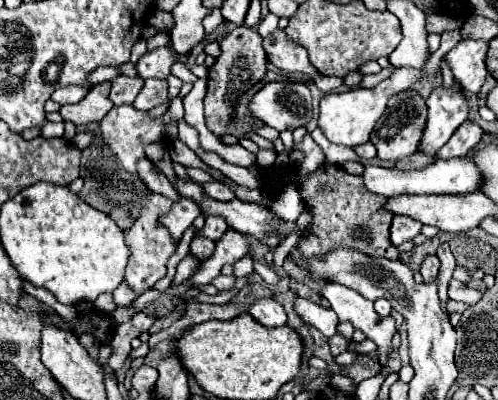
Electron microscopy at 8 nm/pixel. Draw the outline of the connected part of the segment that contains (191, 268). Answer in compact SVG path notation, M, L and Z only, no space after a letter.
M192 254L184 257L176 267L176 275L173 280L173 284L179 284L182 281L188 279L192 273L196 271L195 265L198 265L200 260L194 257Z

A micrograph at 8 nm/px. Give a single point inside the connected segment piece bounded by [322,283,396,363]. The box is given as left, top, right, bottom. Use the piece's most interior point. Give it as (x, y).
(349, 305)

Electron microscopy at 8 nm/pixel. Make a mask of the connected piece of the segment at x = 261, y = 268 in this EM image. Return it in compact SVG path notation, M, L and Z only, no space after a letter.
M255 260L253 263L254 271L258 273L266 283L270 285L275 285L279 277L277 274L268 267L268 265L265 265L266 263L263 261Z

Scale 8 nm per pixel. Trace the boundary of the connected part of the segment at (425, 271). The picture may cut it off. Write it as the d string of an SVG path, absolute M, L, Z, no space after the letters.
M430 255L430 257L426 257L426 259L424 259L422 269L420 269L424 283L428 283L428 281L436 279L436 275L438 275L438 267L440 267L440 261L438 261L438 257L436 257L436 255Z

